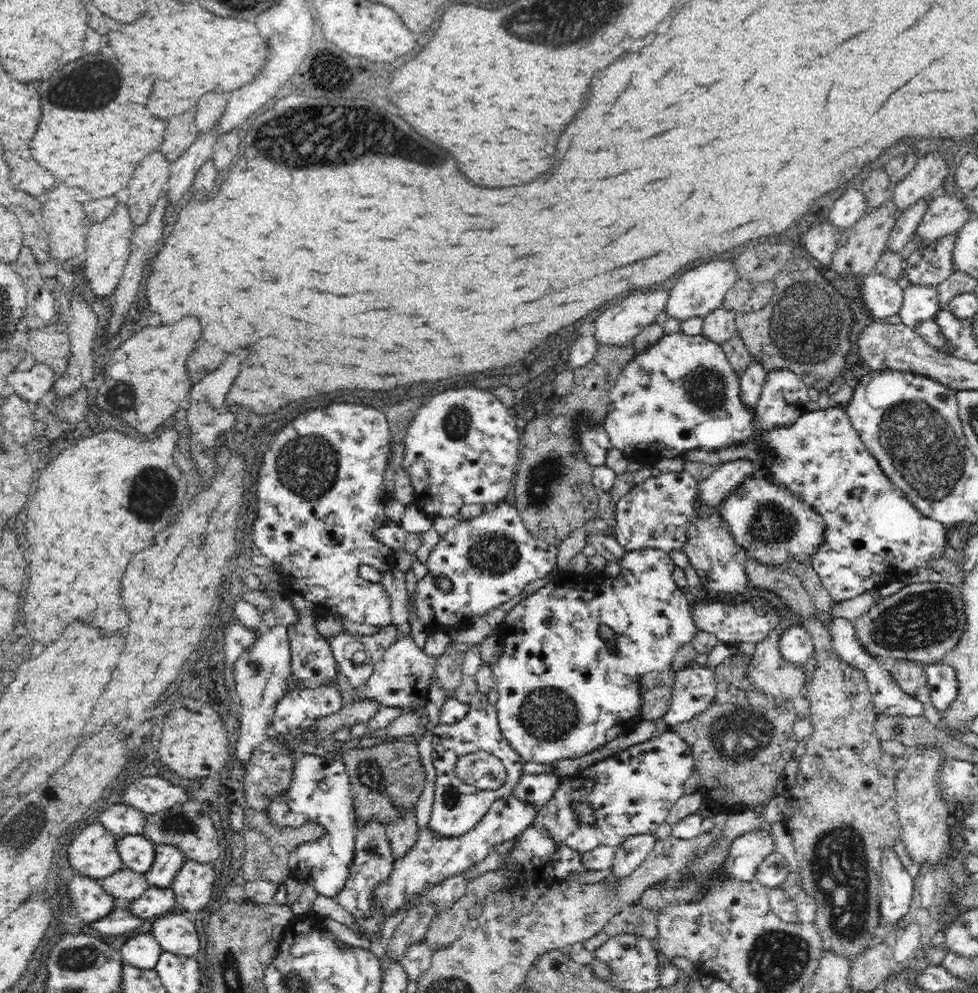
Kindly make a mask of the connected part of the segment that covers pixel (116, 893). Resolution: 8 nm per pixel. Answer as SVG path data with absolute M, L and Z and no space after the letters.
M126 869L96 879L96 882L118 903L130 902L139 898L138 896L149 887L142 875Z

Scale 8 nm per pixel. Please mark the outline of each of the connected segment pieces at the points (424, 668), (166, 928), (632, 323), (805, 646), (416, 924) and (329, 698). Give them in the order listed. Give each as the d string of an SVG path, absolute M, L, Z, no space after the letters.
M400 636L397 642L394 642L394 644L385 651L384 656L382 656L380 660L374 664L372 674L370 674L370 676L368 676L368 678L360 684L360 686L353 686L352 694L354 694L354 696L358 696L359 701L355 700L352 703L372 701L372 703L376 703L376 705L378 705L378 708L394 708L398 709L398 712L414 711L415 708L418 708L418 706L427 704L429 688L434 685L436 680L436 669L437 658L435 656L428 656L424 653L422 649L417 647L410 636Z
M182 914L156 917L149 921L152 925L152 937L164 952L171 952L179 957L192 957L200 948L198 928L192 920Z
M669 288L626 296L596 316L596 338L600 343L622 344L632 340L646 324L655 320L661 310L665 310L668 297Z
M804 626L788 627L780 638L782 656L794 664L805 664L814 650L813 640Z
M425 902L406 914L406 918L394 928L392 937L384 948L384 954L377 957L383 976L386 976L392 963L402 962L410 946L422 941L430 920L435 916L435 909Z
M336 679L324 680L318 686L290 691L275 705L269 731L296 733L305 723L338 712L344 703Z

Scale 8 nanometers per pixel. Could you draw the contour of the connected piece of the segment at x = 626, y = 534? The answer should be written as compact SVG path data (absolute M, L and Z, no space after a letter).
M686 471L660 473L647 478L638 488L621 498L615 509L617 541L628 550L653 546L666 552L678 549L684 542L684 530L692 516L695 502L696 481Z

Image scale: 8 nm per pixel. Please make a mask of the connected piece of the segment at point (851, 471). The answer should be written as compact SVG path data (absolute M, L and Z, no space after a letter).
M678 330L678 332L672 332L672 334L662 335L658 339L658 342L644 348L644 350L637 350L634 359L631 359L631 362L623 368L623 372L618 376L616 383L612 384L609 389L608 414L606 414L603 420L603 426L611 444L619 448L629 460L640 458L640 451L642 450L646 450L646 452L650 452L650 456L658 456L658 458L678 458L682 457L686 451L691 451L692 449L694 451L717 453L718 451L740 445L752 445L758 452L758 460L754 462L755 475L760 475L762 479L766 479L766 481L770 481L770 483L786 490L793 498L796 498L799 502L804 502L822 517L822 540L808 554L808 562L812 565L812 569L816 571L816 575L819 576L821 585L828 591L830 599L836 603L856 598L856 596L860 596L864 592L885 589L887 585L898 581L898 578L902 574L910 572L912 568L924 567L929 559L937 557L940 554L943 555L946 542L944 538L944 526L942 526L941 522L922 514L906 499L906 496L897 486L886 478L880 465L878 465L878 461L866 450L856 430L851 426L845 408L835 405L827 409L806 411L802 417L799 417L790 425L762 429L758 425L755 406L742 401L741 376L732 367L726 351L722 348L722 345L714 342L704 333L686 334L683 330Z

